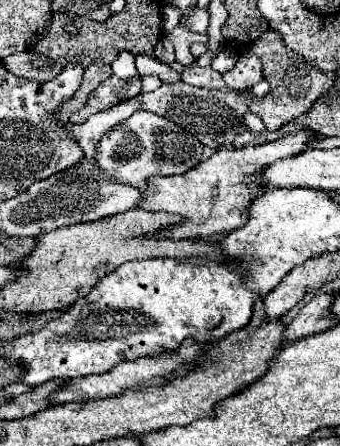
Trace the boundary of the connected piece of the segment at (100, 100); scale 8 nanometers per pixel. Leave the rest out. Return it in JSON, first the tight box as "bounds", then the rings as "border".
{"bounds":[70,77,142,123],"border":[[[110,77],[90,93],[86,105],[80,111],[70,115],[70,123],[82,123],[90,115],[94,115],[94,113],[98,113],[102,109],[108,109],[108,107],[112,107],[112,105],[116,105],[116,103],[120,103],[124,99],[130,99],[130,97],[138,95],[140,91],[142,91],[140,77],[132,79],[132,83],[124,83],[124,81],[116,79],[116,77]]]}

